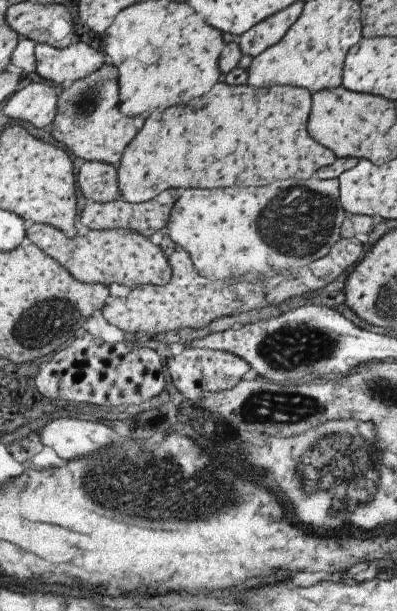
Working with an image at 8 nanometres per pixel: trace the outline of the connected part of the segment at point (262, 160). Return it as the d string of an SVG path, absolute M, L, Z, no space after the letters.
M216 83L206 95L190 101L188 105L176 105L166 109L162 115L158 113L150 113L148 119L144 121L144 125L138 130L138 133L129 141L129 144L122 152L120 161L116 166L117 184L120 199L130 202L131 204L139 204L148 201L151 197L162 193L168 187L204 187L204 189L216 189L216 187L258 187L258 185L268 185L272 181L278 179L288 179L288 177L296 177L296 179L305 180L312 177L313 173L321 167L330 165L335 160L334 153L330 153L328 148L314 141L307 132L306 124L311 108L311 93L304 88L275 85L269 88L260 89L260 91L252 91L255 87L248 84L240 85L240 87L230 87L226 83Z

